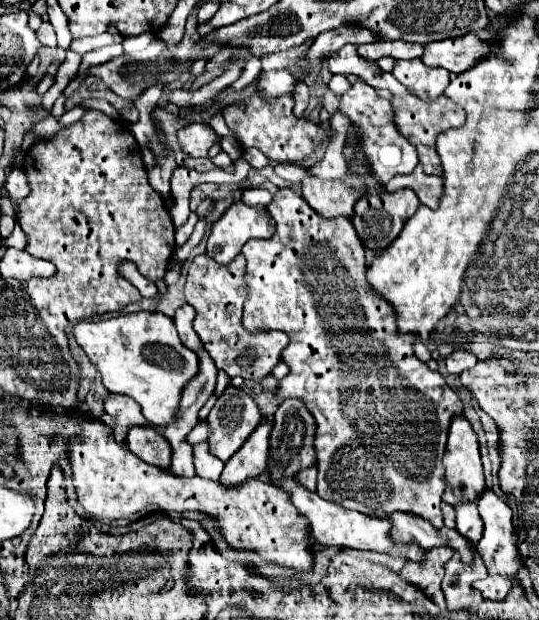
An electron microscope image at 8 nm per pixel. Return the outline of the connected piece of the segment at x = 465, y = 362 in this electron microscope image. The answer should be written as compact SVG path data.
M456 349L446 357L446 369L448 373L462 373L464 369L470 369L478 363L476 355L468 349Z

